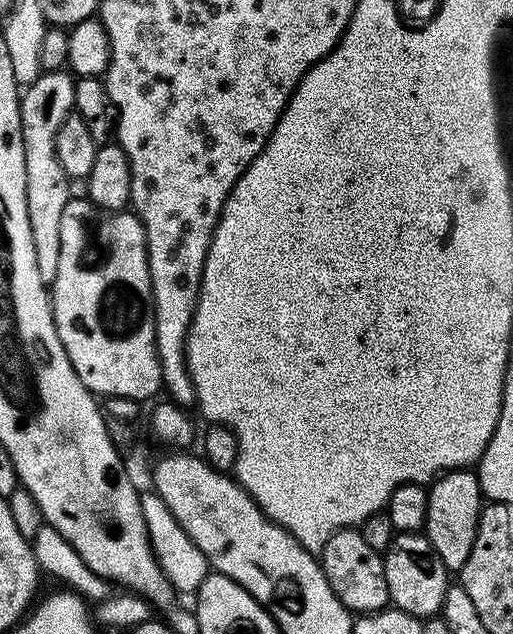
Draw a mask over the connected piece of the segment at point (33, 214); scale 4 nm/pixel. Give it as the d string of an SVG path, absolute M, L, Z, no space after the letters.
M42 72L41 76L30 85L24 86L20 94L21 134L23 135L23 155L25 156L25 194L27 195L27 219L31 223L31 243L35 243L35 267L39 267L39 275L43 283L52 286L55 275L59 271L59 222L63 219L63 207L71 200L69 193L70 178L66 177L63 167L55 151L55 139L59 135L59 127L63 127L65 118L74 108L74 78L68 72Z

